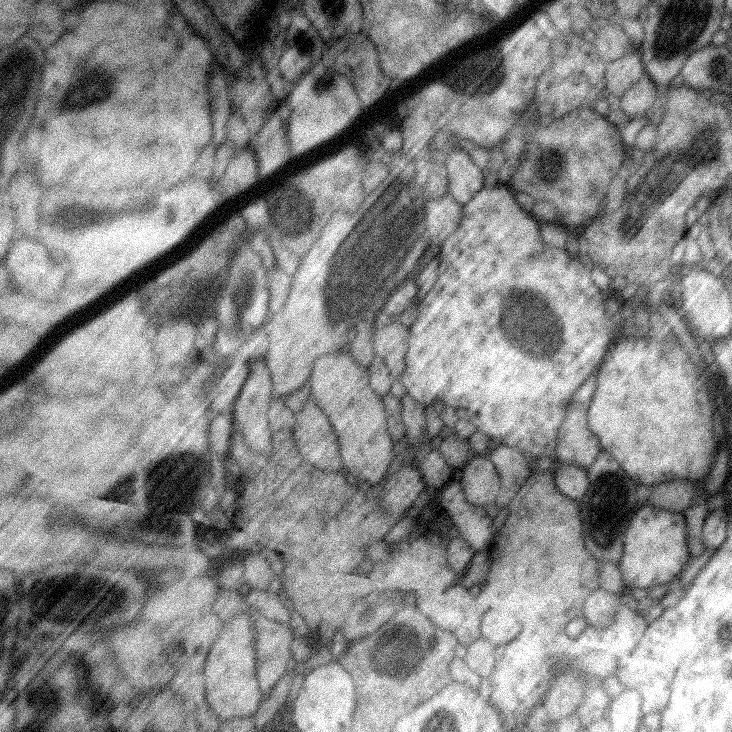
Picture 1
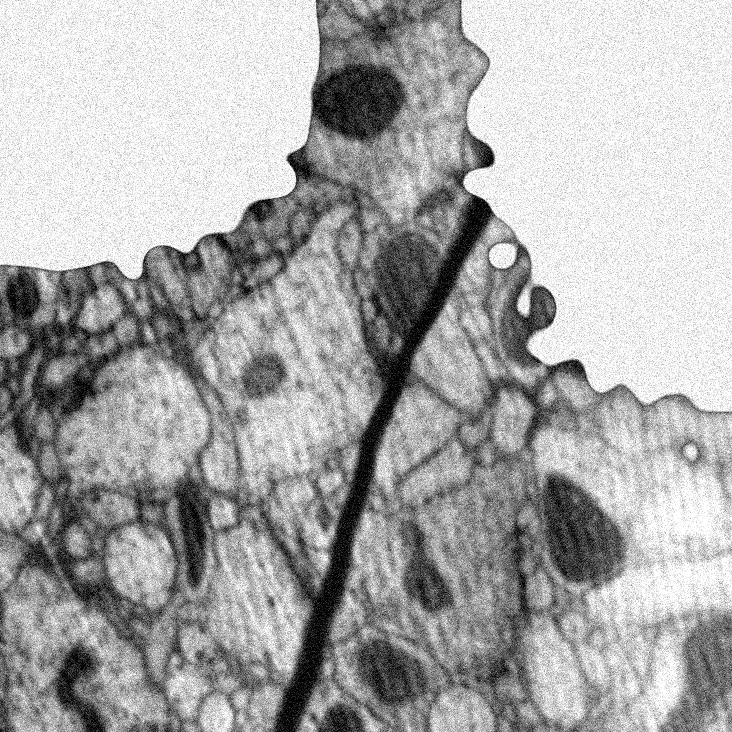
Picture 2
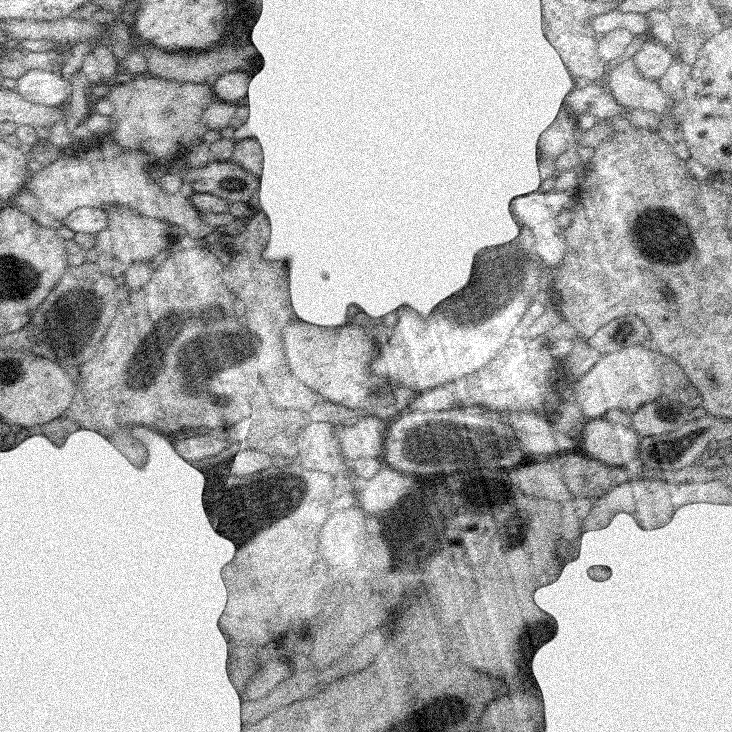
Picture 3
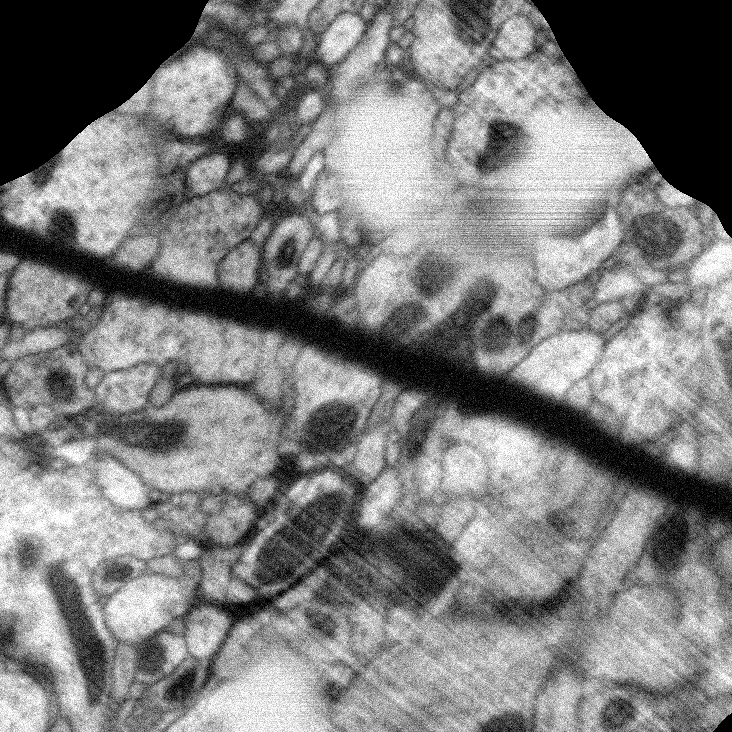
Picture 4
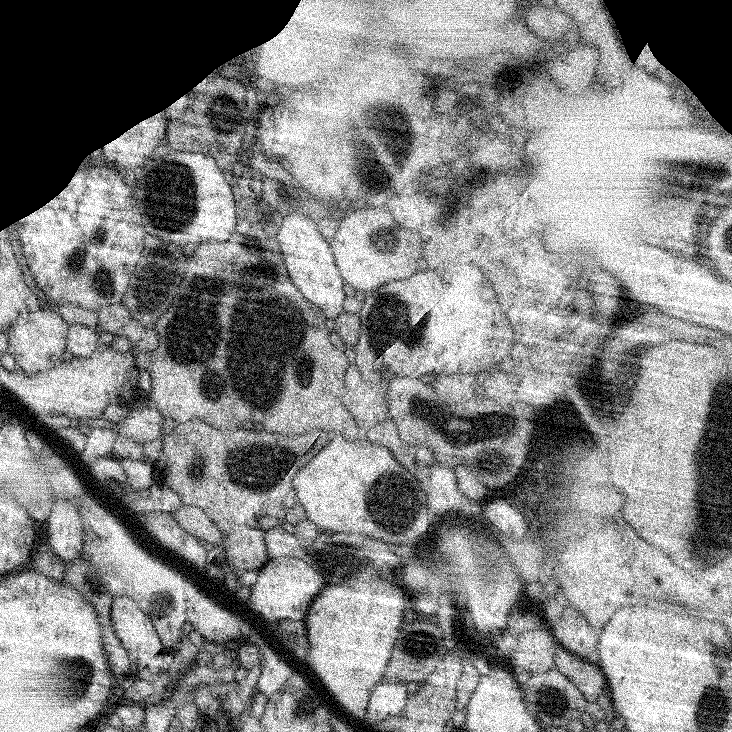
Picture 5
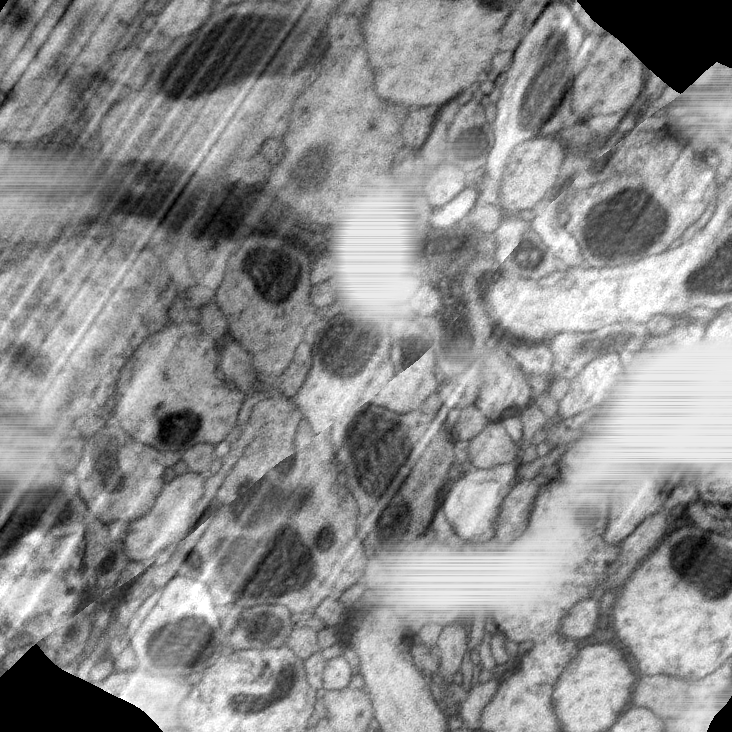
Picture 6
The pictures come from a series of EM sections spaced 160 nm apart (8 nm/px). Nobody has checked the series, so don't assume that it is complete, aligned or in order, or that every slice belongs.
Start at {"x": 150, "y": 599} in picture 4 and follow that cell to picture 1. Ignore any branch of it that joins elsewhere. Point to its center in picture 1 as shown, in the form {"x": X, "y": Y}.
{"x": 327, "y": 125}

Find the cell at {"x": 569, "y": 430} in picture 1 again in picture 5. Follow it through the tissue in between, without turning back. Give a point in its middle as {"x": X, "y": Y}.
{"x": 144, "y": 652}

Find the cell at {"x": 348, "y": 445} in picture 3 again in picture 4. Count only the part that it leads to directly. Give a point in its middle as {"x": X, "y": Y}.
{"x": 370, "y": 457}

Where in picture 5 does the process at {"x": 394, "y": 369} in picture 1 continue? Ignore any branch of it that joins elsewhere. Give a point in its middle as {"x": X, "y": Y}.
{"x": 244, "y": 552}

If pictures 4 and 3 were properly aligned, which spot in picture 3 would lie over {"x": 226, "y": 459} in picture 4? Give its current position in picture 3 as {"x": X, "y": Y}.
{"x": 467, "y": 323}

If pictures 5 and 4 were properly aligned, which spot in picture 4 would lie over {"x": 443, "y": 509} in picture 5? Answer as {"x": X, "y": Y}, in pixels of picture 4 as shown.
{"x": 320, "y": 487}

